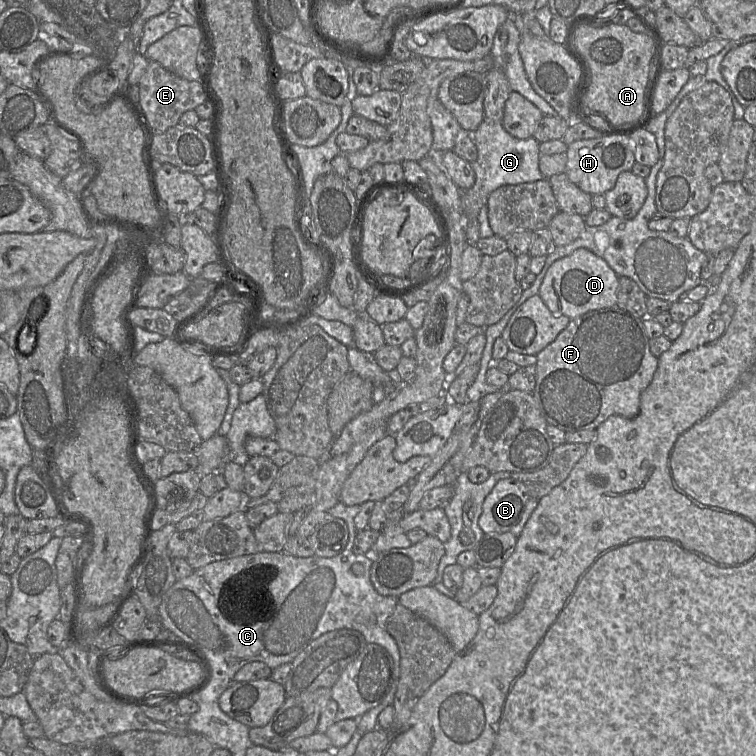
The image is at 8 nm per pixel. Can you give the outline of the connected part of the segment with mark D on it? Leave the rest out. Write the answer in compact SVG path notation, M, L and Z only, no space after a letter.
M586 248L556 260L547 269L538 295L551 312L570 319L617 304L619 276L607 262Z

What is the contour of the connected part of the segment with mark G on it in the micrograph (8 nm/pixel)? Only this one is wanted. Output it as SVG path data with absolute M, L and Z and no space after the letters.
M485 119L476 130L468 132L477 147L478 157L476 161L470 162L475 172L475 183L471 188L461 190L461 202L462 211L468 217L467 241L469 245L475 245L479 239L490 236L487 201L494 190L503 185L547 180L547 178L539 169L541 153L539 142L535 138L515 138L504 129L501 122Z

